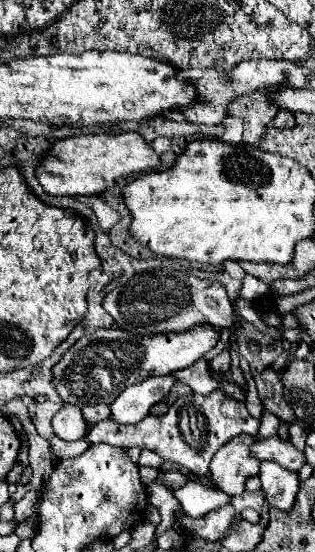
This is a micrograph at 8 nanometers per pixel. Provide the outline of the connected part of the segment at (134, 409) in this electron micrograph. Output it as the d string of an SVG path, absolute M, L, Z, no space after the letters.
M168 374L128 386L110 404L110 418L118 424L138 424L142 418L148 416L150 408L170 392L174 382L176 380Z

